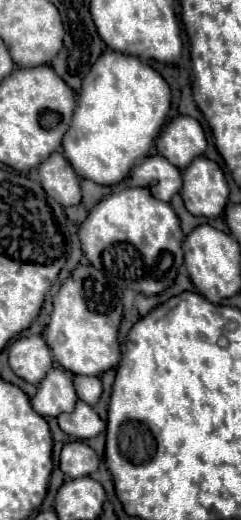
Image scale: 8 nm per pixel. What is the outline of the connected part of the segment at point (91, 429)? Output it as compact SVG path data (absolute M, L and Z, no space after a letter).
M77 400L71 412L63 412L63 416L59 416L59 428L65 434L77 438L93 438L105 430L105 422L97 416L97 412L89 404Z

